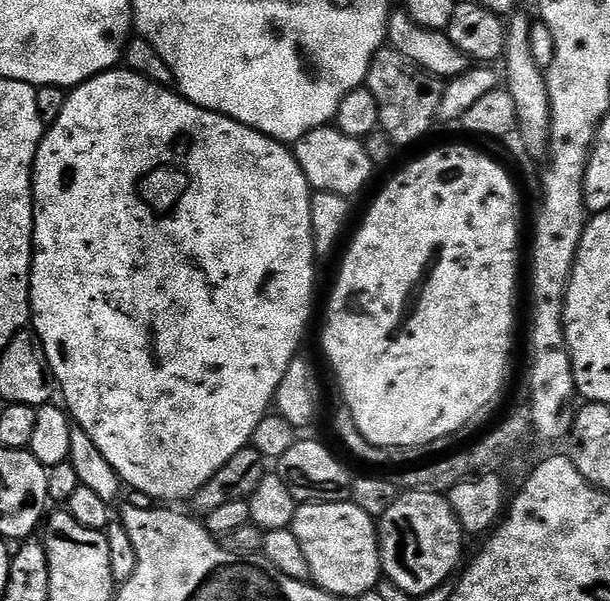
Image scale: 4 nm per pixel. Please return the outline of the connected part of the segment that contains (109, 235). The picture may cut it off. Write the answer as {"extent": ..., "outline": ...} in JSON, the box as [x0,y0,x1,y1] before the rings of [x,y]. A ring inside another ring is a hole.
{"extent":[29,70,319,502],"outline":[[[110,70],[100,72],[97,76],[92,76],[90,80],[84,80],[66,95],[63,114],[59,114],[59,118],[55,118],[55,122],[46,127],[45,136],[41,139],[41,145],[33,163],[33,261],[29,271],[31,328],[37,339],[41,341],[52,379],[59,389],[59,396],[62,396],[60,399],[74,425],[85,431],[87,438],[91,438],[91,442],[95,442],[99,454],[103,454],[103,458],[111,462],[111,466],[121,477],[122,485],[135,491],[142,491],[155,502],[188,501],[236,452],[243,450],[252,441],[255,426],[259,426],[259,422],[267,415],[274,403],[279,382],[283,382],[283,374],[287,374],[287,366],[291,366],[291,362],[298,355],[297,347],[300,346],[301,339],[305,336],[309,315],[313,312],[313,279],[317,276],[313,267],[319,263],[319,257],[313,245],[312,197],[313,192],[307,178],[303,170],[299,170],[299,162],[293,157],[292,151],[281,141],[264,136],[259,130],[235,122],[218,112],[203,110],[185,99],[172,87],[152,84],[147,78],[128,70]]]}

